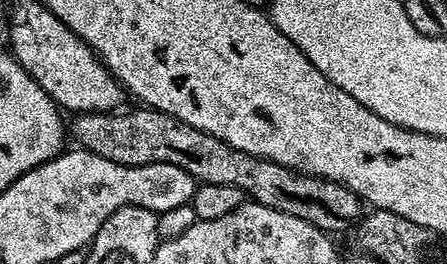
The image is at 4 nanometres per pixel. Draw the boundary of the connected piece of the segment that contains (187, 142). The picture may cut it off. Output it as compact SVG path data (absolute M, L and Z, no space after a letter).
M134 107L138 109L119 108L108 113L79 113L74 120L74 137L81 148L89 153L100 155L104 159L112 159L112 163L121 165L147 165L148 163L173 163L188 175L194 177L195 182L207 185L208 183L229 183L232 187L240 187L247 198L256 201L264 207L272 207L284 211L288 215L296 215L296 219L304 219L312 223L317 229L335 231L345 225L353 226L362 220L364 216L364 202L357 197L347 185L341 185L335 181L329 181L323 177L313 177L307 173L298 173L294 169L284 167L275 161L260 159L248 155L244 151L236 151L228 143L216 139L211 133L200 131L188 123L184 123L179 117L173 117L162 113L158 109L149 107Z

